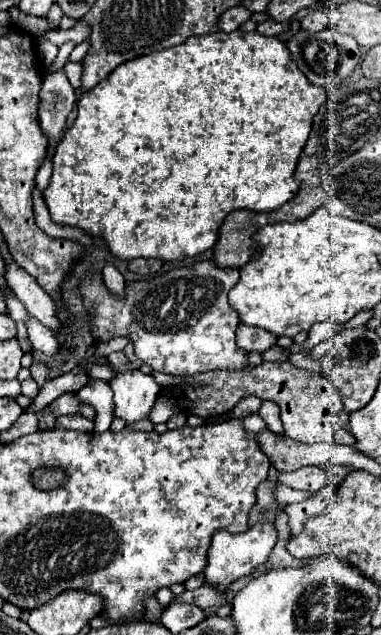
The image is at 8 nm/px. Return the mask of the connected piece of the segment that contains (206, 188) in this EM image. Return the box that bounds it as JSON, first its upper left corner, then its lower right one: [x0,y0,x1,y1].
[44,32,326,260]

